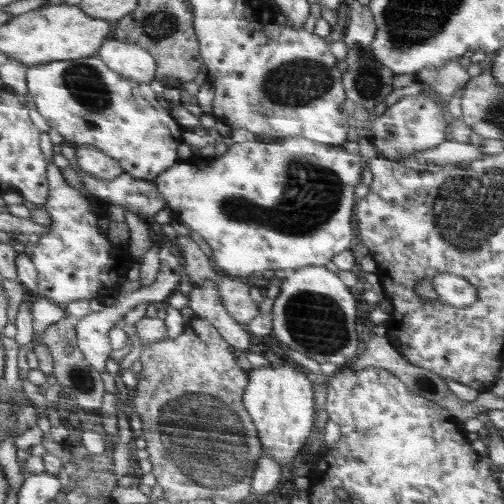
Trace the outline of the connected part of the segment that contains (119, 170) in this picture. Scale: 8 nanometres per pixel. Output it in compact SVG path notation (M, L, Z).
M77 145L79 166L105 181L111 181L125 173L122 163L101 148L92 145Z

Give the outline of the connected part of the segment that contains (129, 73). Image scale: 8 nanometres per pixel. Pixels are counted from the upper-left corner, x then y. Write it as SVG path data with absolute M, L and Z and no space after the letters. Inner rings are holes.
M110 40L104 43L99 55L120 74L143 83L150 83L157 78L158 62L155 55L147 48Z

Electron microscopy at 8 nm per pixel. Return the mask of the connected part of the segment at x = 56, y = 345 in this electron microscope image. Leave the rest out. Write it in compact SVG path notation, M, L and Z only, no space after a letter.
M71 317L65 318L45 332L43 342L47 345L55 361L54 374L59 378L59 384L63 386L66 393L74 397L81 408L87 411L100 412L104 406L104 396L106 396L106 386L102 372L96 369L87 359L85 352L80 348L78 329Z

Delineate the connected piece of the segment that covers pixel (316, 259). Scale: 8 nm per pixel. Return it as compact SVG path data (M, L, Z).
M302 136L278 140L260 138L230 144L230 150L221 157L206 160L195 156L190 160L180 160L154 182L168 200L173 218L190 225L213 249L212 257L219 271L238 279L246 278L252 272L256 275L258 270L289 273L306 265L328 264L348 248L352 240L354 186L360 184L362 172L360 147L353 148L350 154L346 152L346 146L316 144Z

